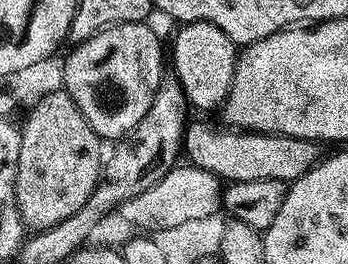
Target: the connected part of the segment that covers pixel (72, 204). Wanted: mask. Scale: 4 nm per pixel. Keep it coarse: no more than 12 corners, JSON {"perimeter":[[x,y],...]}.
{"perimeter":[[63,89],[21,127],[16,199],[42,233],[77,214],[103,141]]}

